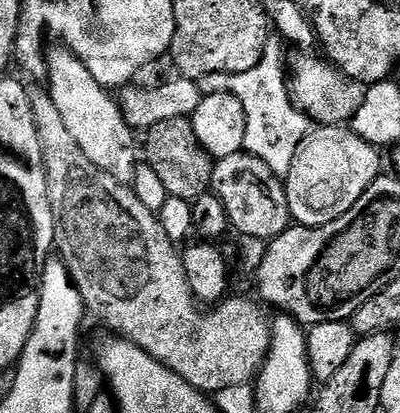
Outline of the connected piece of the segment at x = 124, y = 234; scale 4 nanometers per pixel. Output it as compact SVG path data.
M29 87L28 97L34 110L34 126L38 126L38 142L44 151L46 186L56 227L54 248L80 291L85 309L112 331L109 333L134 342L134 346L146 350L150 358L174 370L178 378L190 382L199 392L215 394L251 385L260 375L272 341L270 316L263 312L265 309L255 299L247 300L235 294L207 310L201 307L190 290L190 282L186 282L181 253L166 230L162 230L159 215L146 210L129 185L110 178L106 170L98 170L98 166L82 154L78 142L74 142L62 123L58 106L54 106L52 97L43 87Z

